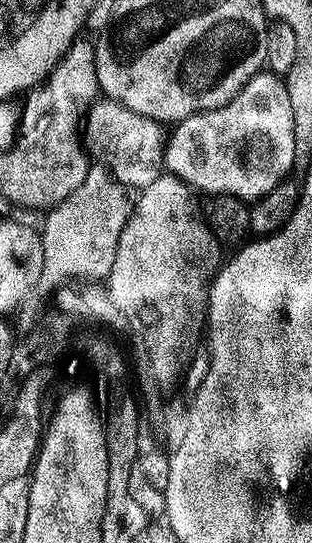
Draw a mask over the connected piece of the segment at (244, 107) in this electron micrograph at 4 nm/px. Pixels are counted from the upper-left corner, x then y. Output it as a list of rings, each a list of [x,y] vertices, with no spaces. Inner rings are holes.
[[[269,71],[257,73],[228,104],[221,105],[218,109],[209,109],[206,113],[197,113],[191,117],[186,117],[183,121],[177,122],[177,124],[173,126],[173,129],[174,134],[171,132],[166,142],[165,168],[169,170],[171,174],[174,174],[180,180],[186,182],[192,190],[199,191],[199,189],[203,189],[203,194],[206,195],[227,193],[228,195],[236,195],[243,199],[257,199],[268,195],[277,185],[287,180],[287,178],[291,176],[290,168],[296,165],[296,135],[294,134],[292,99],[290,98],[290,90],[287,82],[277,73],[271,73]]]

